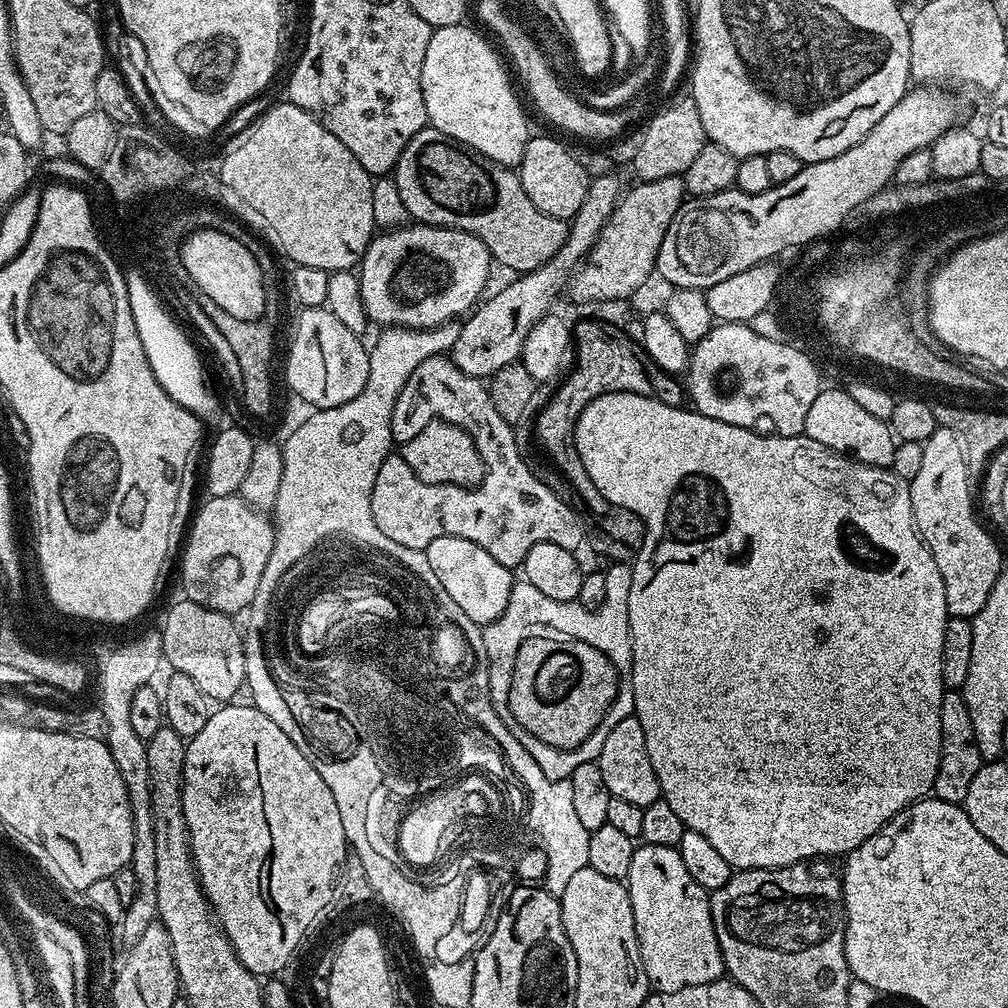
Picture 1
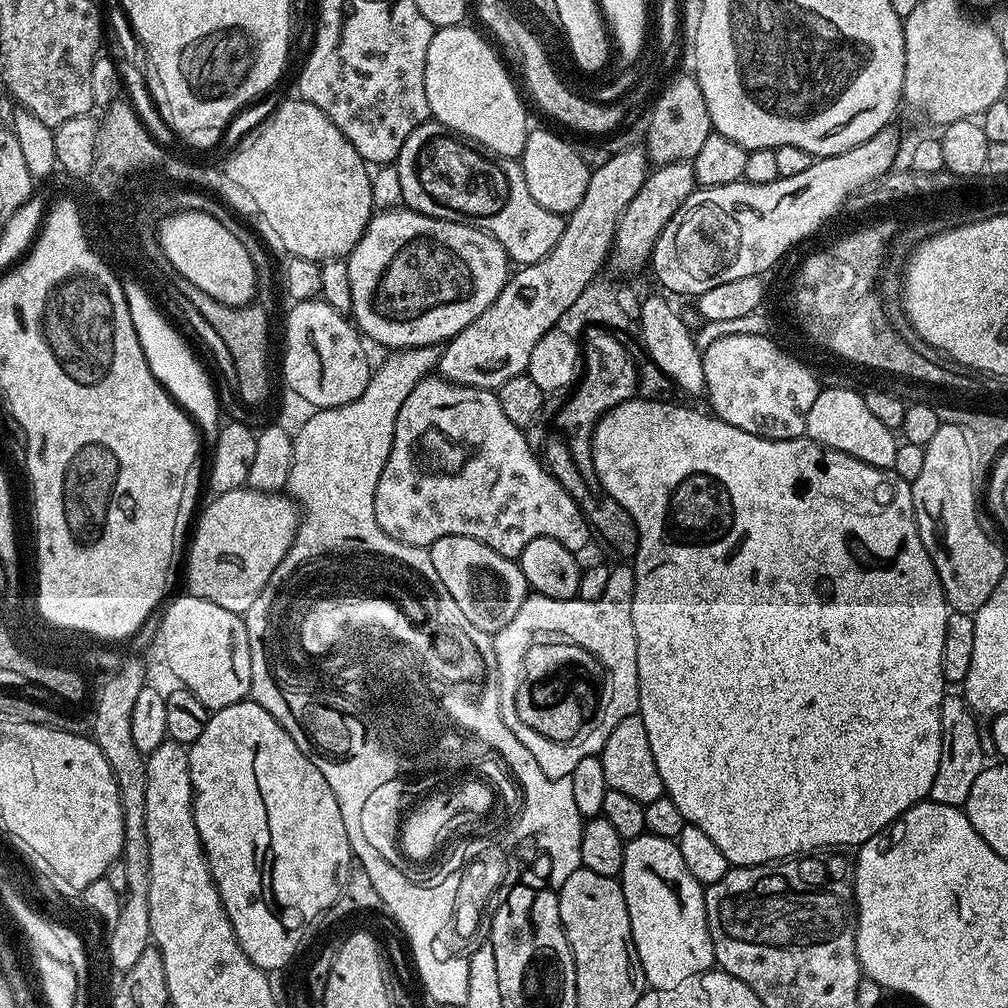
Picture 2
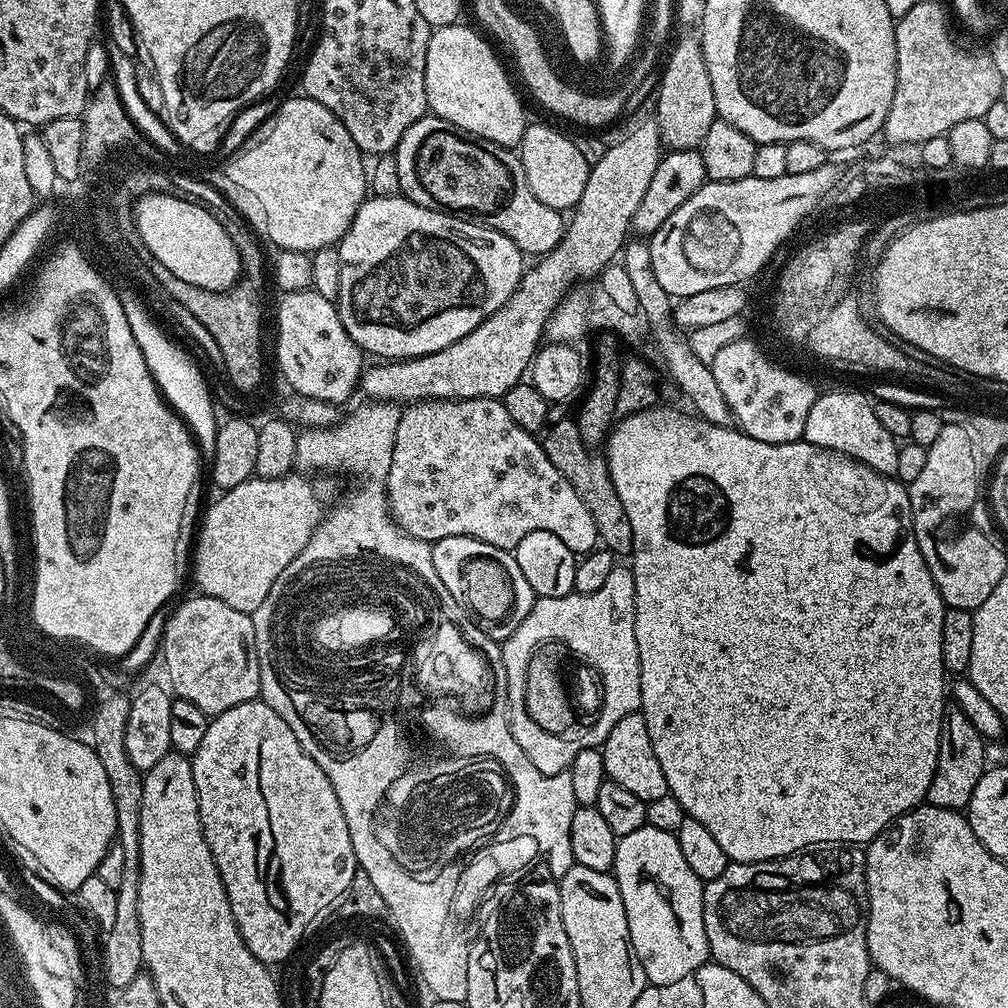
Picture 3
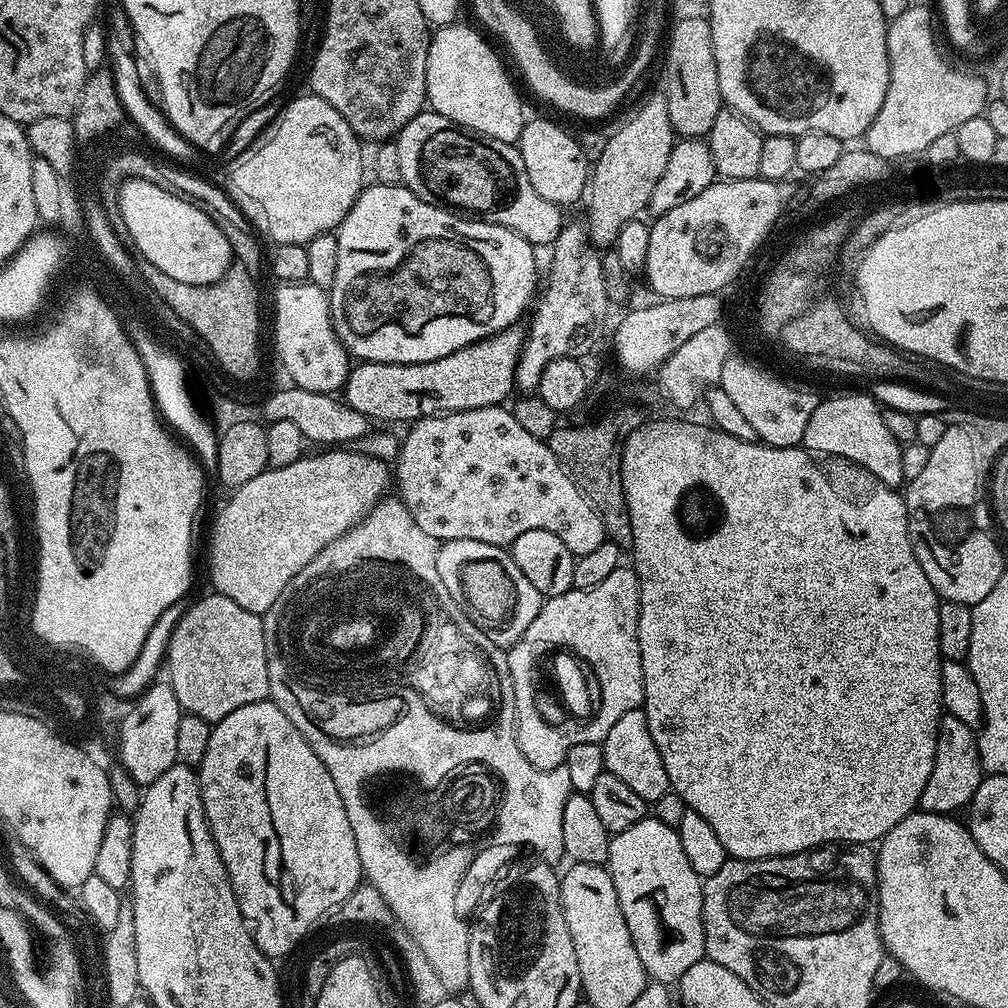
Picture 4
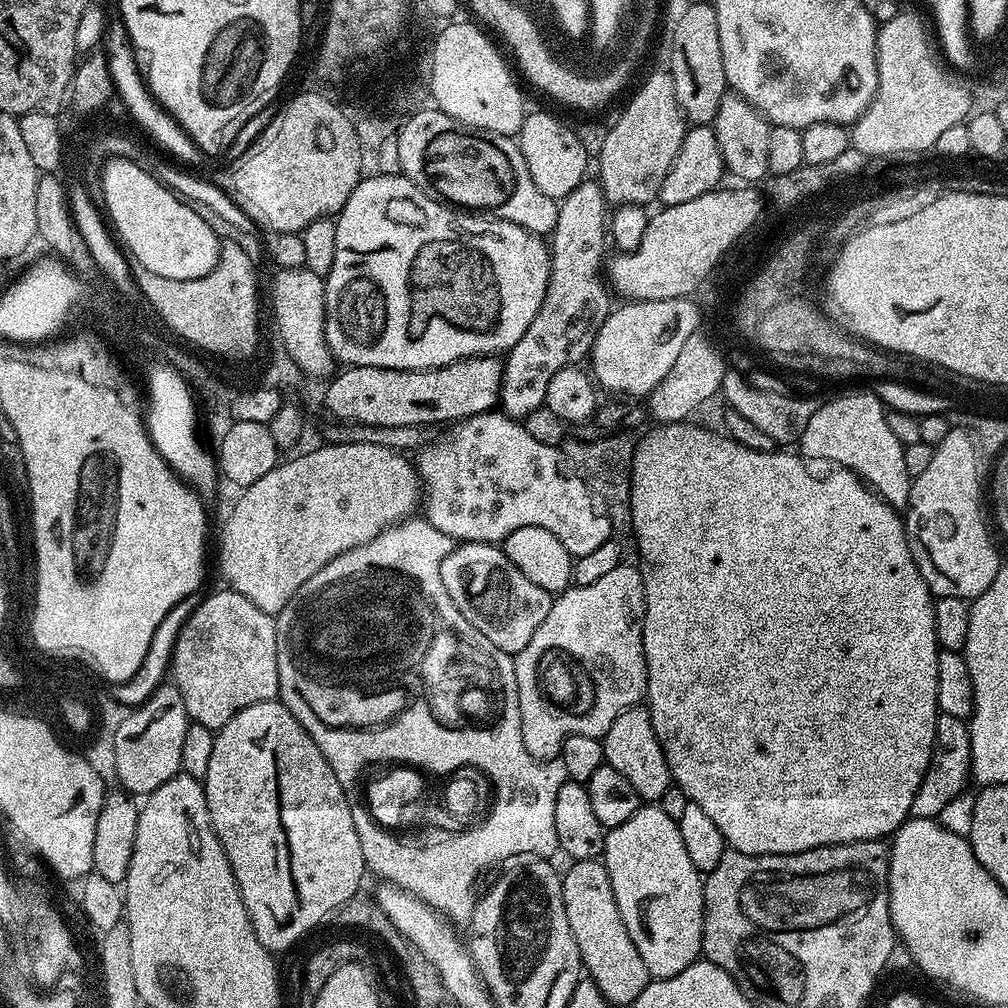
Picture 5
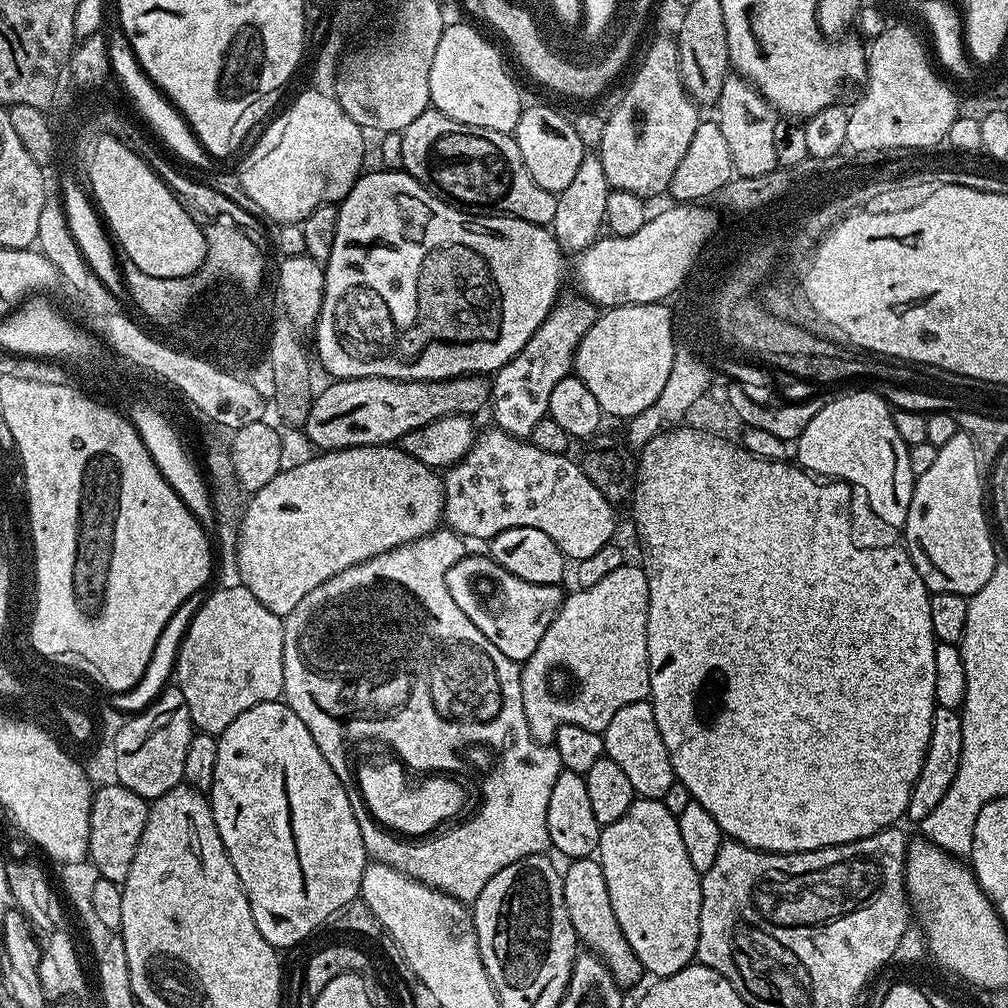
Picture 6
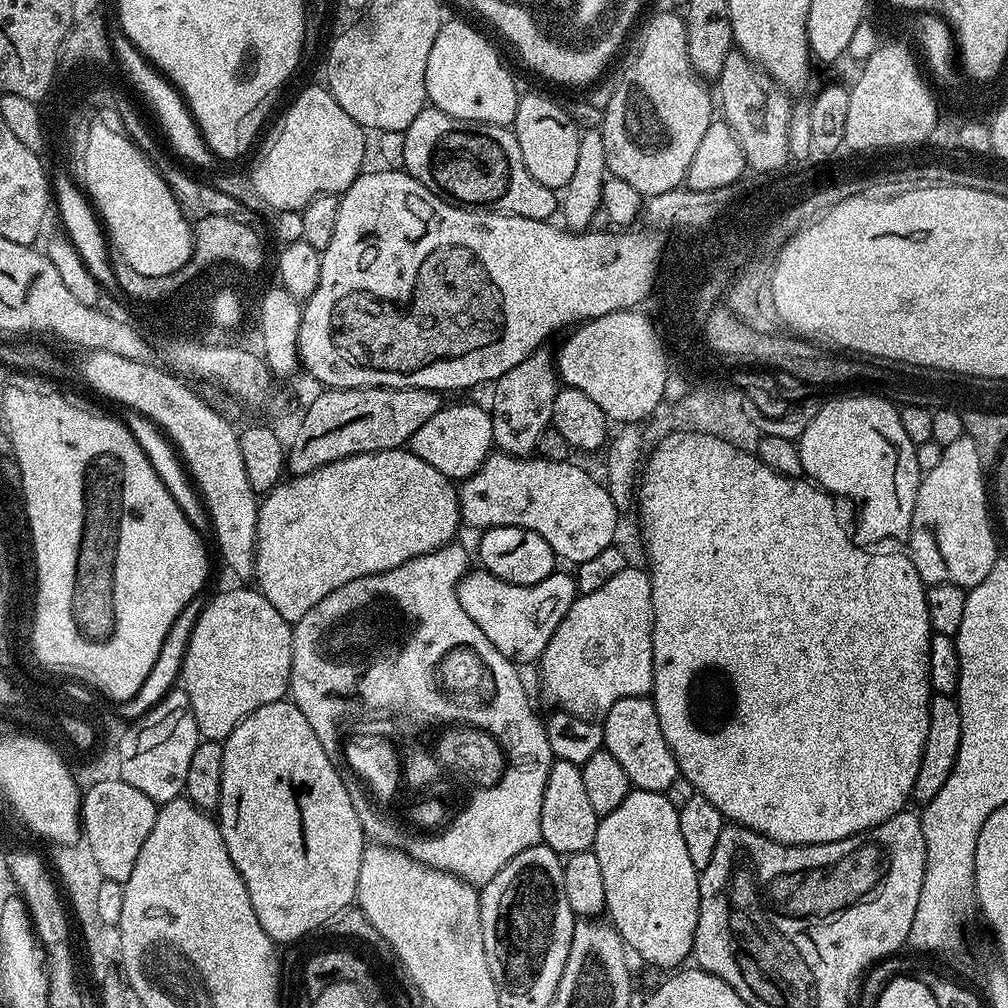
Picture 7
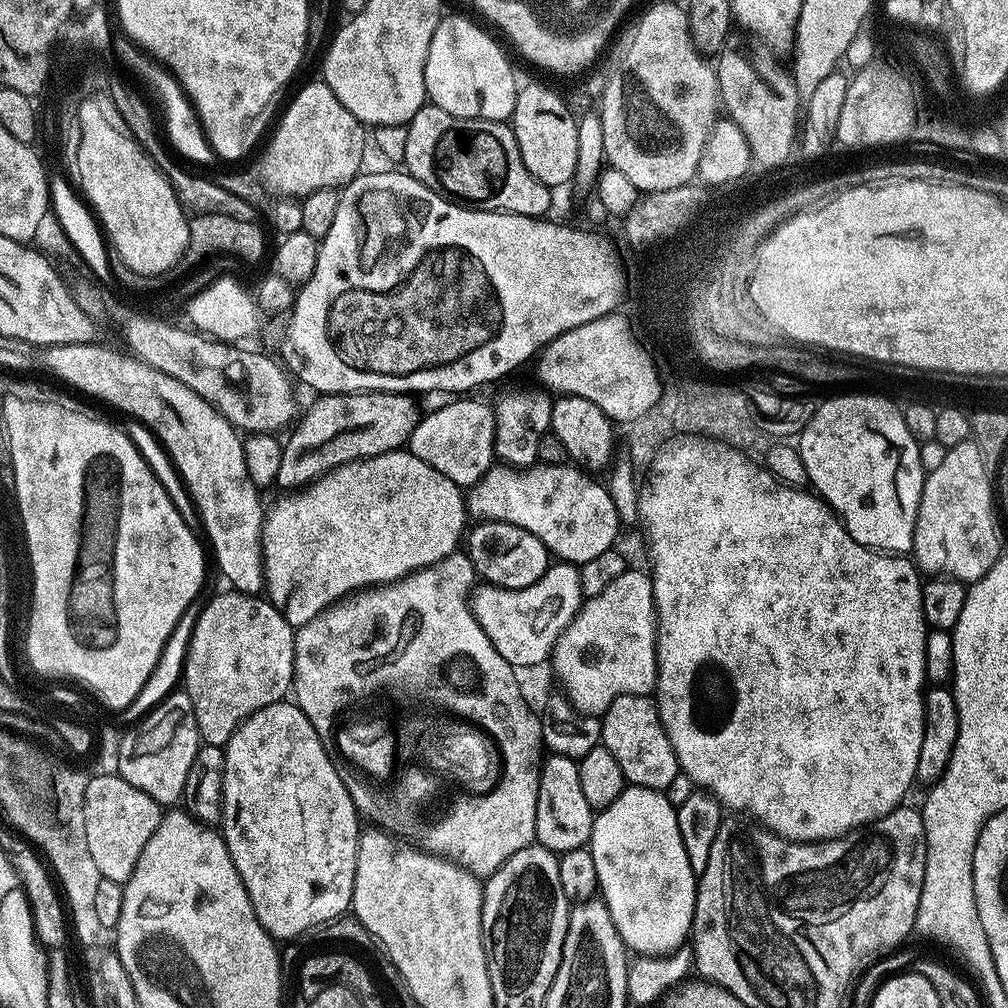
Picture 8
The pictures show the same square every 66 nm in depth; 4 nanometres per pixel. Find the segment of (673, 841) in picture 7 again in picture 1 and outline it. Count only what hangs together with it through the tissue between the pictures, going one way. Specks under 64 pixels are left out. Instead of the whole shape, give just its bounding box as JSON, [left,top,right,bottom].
[626,843,725,992]

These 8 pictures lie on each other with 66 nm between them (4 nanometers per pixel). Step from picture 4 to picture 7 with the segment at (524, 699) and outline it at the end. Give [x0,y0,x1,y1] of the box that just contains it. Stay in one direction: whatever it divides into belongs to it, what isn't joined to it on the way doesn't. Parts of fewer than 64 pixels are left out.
[540,568,652,720]

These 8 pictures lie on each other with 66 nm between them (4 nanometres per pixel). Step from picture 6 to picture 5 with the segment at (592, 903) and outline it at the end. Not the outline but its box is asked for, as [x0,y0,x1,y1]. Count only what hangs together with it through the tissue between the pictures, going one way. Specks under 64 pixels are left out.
[562,859,650,1006]

